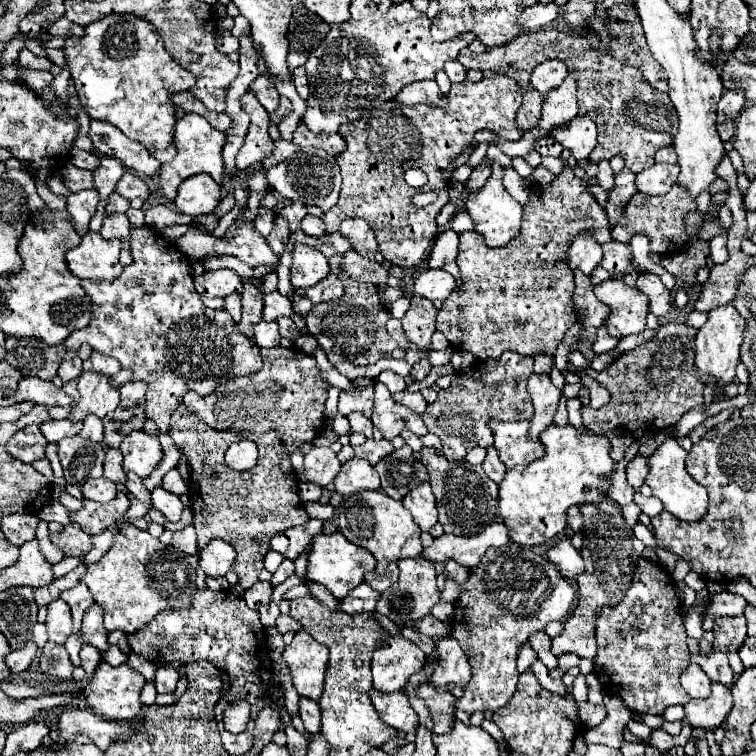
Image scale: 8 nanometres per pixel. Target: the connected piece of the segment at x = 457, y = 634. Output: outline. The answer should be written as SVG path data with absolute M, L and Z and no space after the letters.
M509 541L501 547L489 547L479 565L469 569L469 577L459 583L461 597L455 601L451 633L467 651L471 681L463 695L453 703L465 713L497 711L509 703L513 685L519 681L517 653L531 633L543 631L551 621L563 621L573 603L575 591L561 577L553 563L531 549Z

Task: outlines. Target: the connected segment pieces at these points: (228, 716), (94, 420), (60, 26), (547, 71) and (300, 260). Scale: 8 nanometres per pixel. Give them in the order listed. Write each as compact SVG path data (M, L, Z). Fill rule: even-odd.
M241 697L225 709L223 723L225 723L227 731L241 733L241 731L245 731L245 725L247 725L249 719L251 719L251 705L245 697Z
M85 417L83 429L79 435L91 443L101 443L103 441L103 421L99 417Z
M61 17L59 21L55 21L47 31L49 31L49 35L53 35L53 37L81 37L81 33L85 33L83 27L73 25L73 23L67 21L65 17Z
M553 59L553 61L545 61L535 67L535 71L531 73L531 83L541 95L545 95L549 89L559 87L565 77L567 77L565 63Z
M295 245L291 263L291 285L295 289L305 289L317 285L329 275L329 263L325 255L307 245Z

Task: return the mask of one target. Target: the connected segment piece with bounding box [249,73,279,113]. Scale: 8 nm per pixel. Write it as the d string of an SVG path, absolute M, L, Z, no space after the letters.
M267 73L259 75L251 85L249 85L249 91L251 93L257 93L257 99L259 103L271 113L271 109L277 107L277 101L279 101L279 93L271 81L271 77Z

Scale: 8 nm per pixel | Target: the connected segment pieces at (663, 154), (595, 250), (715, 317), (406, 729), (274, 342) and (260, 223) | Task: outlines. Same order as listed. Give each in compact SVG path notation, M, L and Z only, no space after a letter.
M663 147L663 149L657 151L655 161L657 163L677 163L677 153L675 153L673 147Z
M581 233L572 243L567 253L567 261L572 270L580 269L585 275L591 275L599 265L599 253L601 245L589 233Z
M729 303L723 307L711 309L707 323L697 333L697 339L695 339L697 377L703 385L715 383L715 397L723 397L723 387L733 383L735 379L735 367L739 363L739 345L743 341L743 331L745 331L745 319Z
M371 689L369 693L379 717L383 723L389 723L393 729L399 729L403 733L415 733L419 727L419 717L409 705L403 691L397 693L381 693L377 689Z
M259 321L253 327L255 333L255 341L259 347L277 347L279 345L279 325L277 321Z
M259 207L259 213L257 213L257 217L255 217L255 227L257 227L257 231L261 233L261 235L269 235L269 231L271 231L271 227L273 227L273 219L275 219L275 213L271 211L271 209L265 209L265 207Z

